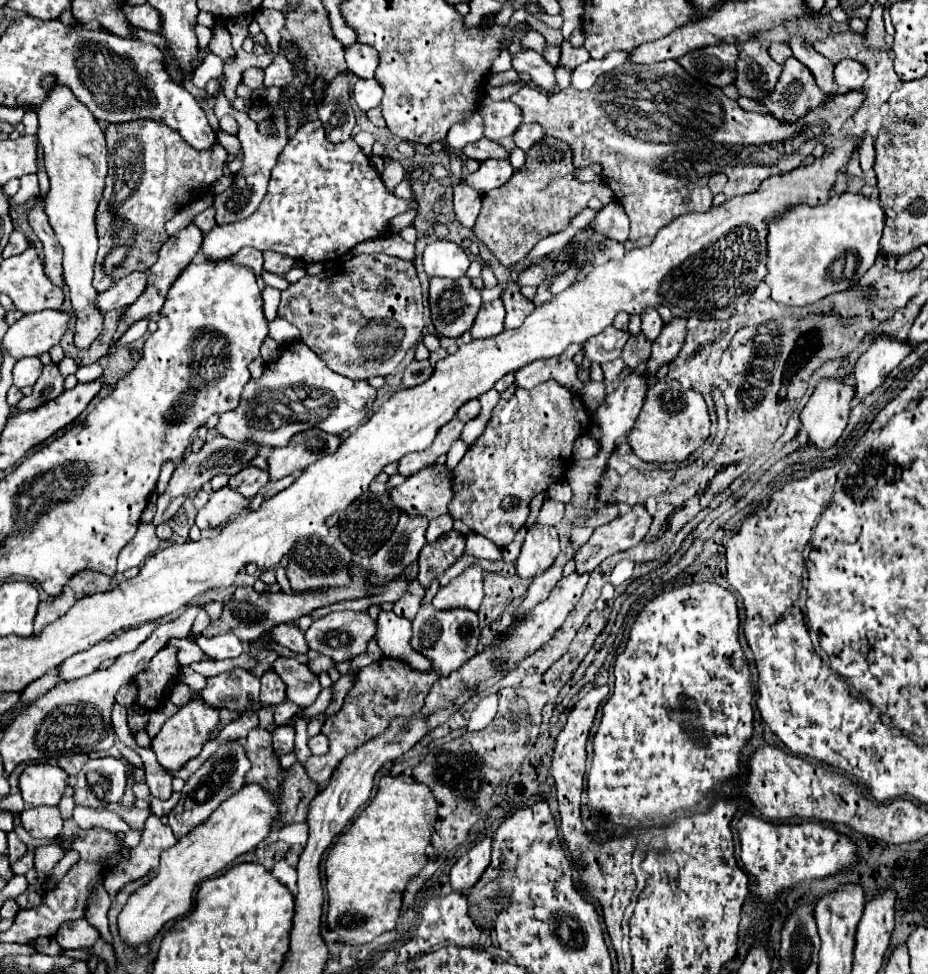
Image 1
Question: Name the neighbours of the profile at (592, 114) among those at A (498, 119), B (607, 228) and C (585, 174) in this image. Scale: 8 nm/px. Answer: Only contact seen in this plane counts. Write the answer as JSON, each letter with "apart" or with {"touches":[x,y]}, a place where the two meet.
{"A":{"touches":[519,108]},"B":{"touches":[627,216]},"C":{"touches":[592,164]}}

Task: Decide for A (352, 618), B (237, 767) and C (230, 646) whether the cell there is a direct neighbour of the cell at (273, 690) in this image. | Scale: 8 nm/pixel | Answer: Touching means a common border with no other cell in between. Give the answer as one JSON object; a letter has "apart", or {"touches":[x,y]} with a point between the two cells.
{"A":"apart","B":"apart","C":"apart"}

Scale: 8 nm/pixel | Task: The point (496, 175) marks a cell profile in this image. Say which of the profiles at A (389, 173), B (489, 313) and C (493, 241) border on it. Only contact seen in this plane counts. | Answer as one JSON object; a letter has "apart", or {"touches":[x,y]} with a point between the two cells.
{"A":"apart","B":"apart","C":{"touches":[499,187]}}

